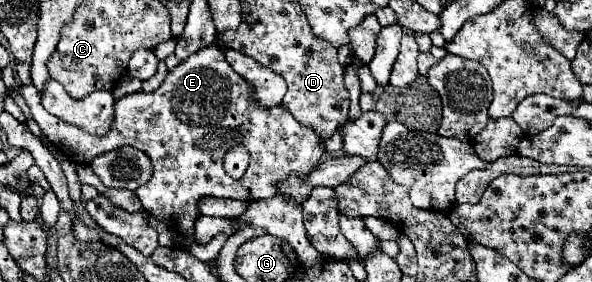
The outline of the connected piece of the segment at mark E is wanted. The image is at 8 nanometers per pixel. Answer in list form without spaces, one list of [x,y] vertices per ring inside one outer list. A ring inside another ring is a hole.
[[[207,46],[205,50],[199,50],[197,54],[193,54],[193,58],[189,58],[189,62],[181,62],[179,66],[169,70],[167,78],[155,92],[149,92],[149,94],[135,92],[135,94],[119,98],[115,102],[113,130],[105,136],[85,134],[85,132],[77,130],[75,126],[69,126],[67,122],[61,122],[55,116],[51,116],[41,106],[41,102],[39,102],[41,96],[37,94],[37,88],[33,84],[19,86],[17,92],[29,104],[33,120],[47,134],[51,144],[75,164],[87,164],[95,156],[117,150],[125,144],[129,144],[137,150],[143,150],[153,162],[153,176],[147,184],[143,184],[139,188],[137,196],[145,210],[149,210],[151,214],[155,214],[157,218],[167,222],[167,226],[171,226],[173,230],[183,232],[183,234],[193,234],[193,224],[199,216],[197,202],[203,196],[233,198],[233,200],[247,200],[247,202],[271,198],[277,190],[275,184],[279,180],[287,178],[289,172],[297,172],[299,176],[309,174],[309,170],[313,170],[319,164],[321,156],[325,154],[325,142],[321,140],[321,136],[311,126],[299,124],[285,106],[279,104],[279,106],[267,108],[267,106],[259,106],[259,102],[253,102],[253,88],[249,86],[249,82],[245,82],[245,78],[241,78],[229,66],[229,62],[225,60],[225,54],[221,52],[219,46]],[[239,144],[243,148],[247,148],[251,158],[249,158],[247,172],[239,180],[235,180],[225,172],[223,158],[233,146],[239,146]]]

